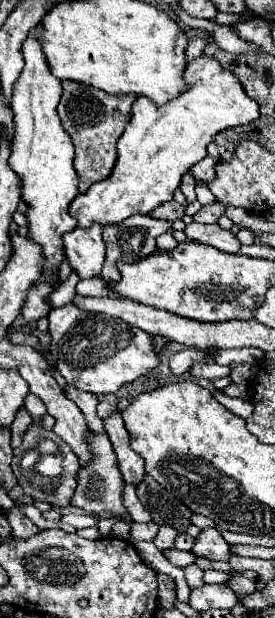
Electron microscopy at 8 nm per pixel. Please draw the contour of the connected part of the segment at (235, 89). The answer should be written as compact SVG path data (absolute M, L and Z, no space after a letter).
M202 54L200 58L192 60L184 72L184 78L188 78L190 88L162 106L154 104L146 96L138 96L132 106L132 118L118 140L118 160L112 176L96 182L86 194L78 194L78 198L70 206L70 214L78 220L80 226L86 228L92 222L100 222L102 226L116 224L132 214L150 214L150 210L154 210L158 204L172 200L174 190L180 186L180 178L206 156L206 146L220 130L250 124L258 118L256 102L246 94L240 80L234 78L230 70L224 70L216 58Z

